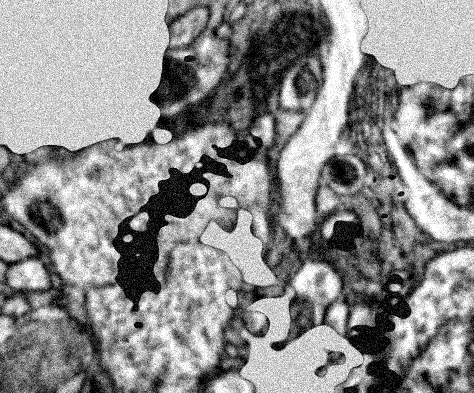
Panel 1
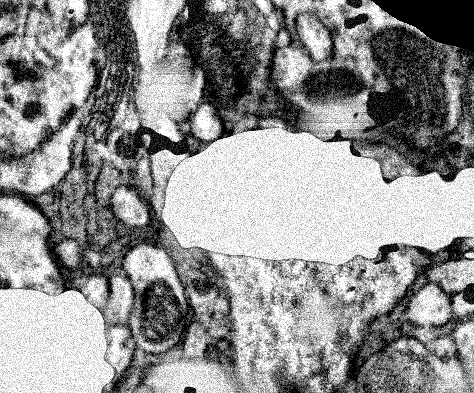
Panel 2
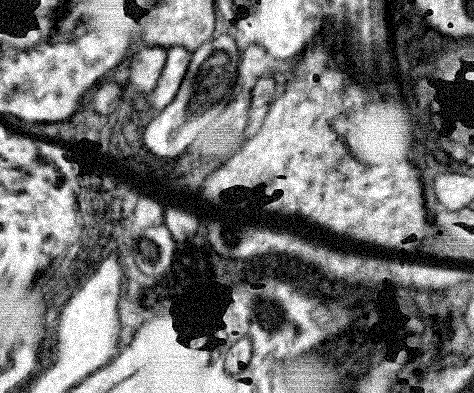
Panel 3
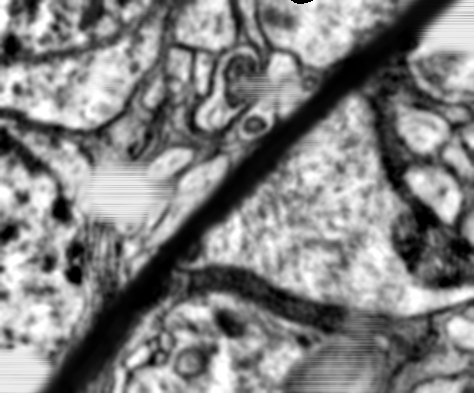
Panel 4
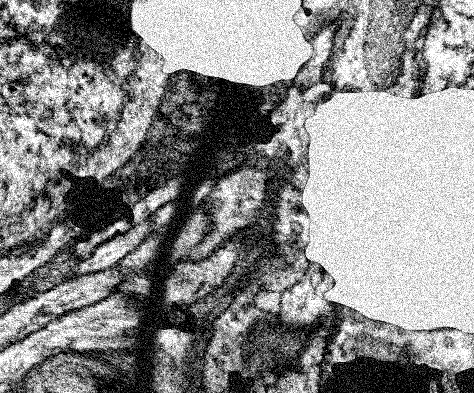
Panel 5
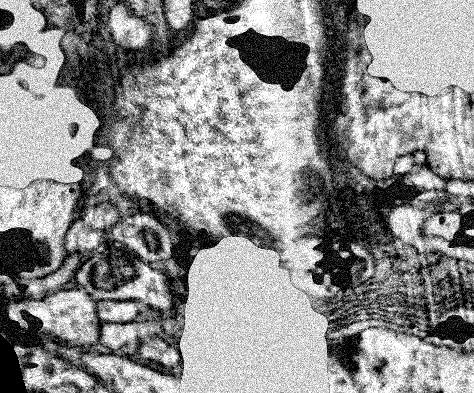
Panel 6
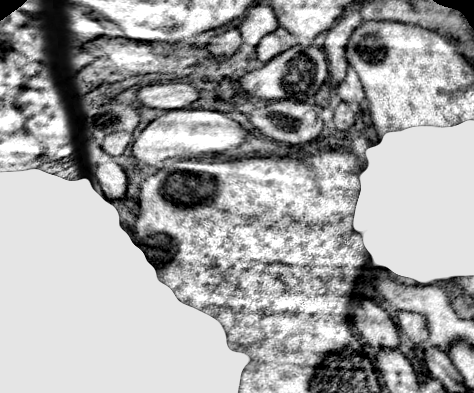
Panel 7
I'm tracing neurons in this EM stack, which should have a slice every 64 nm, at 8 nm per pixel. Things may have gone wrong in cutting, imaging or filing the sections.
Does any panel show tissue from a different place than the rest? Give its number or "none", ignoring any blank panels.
5

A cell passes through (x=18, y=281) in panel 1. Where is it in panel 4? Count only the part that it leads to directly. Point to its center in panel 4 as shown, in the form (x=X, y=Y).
(x=422, y=130)

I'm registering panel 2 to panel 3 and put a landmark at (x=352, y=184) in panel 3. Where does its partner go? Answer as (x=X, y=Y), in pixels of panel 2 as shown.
(x=331, y=278)

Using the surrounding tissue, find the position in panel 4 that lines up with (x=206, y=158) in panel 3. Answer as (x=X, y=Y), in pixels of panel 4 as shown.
(x=245, y=140)

